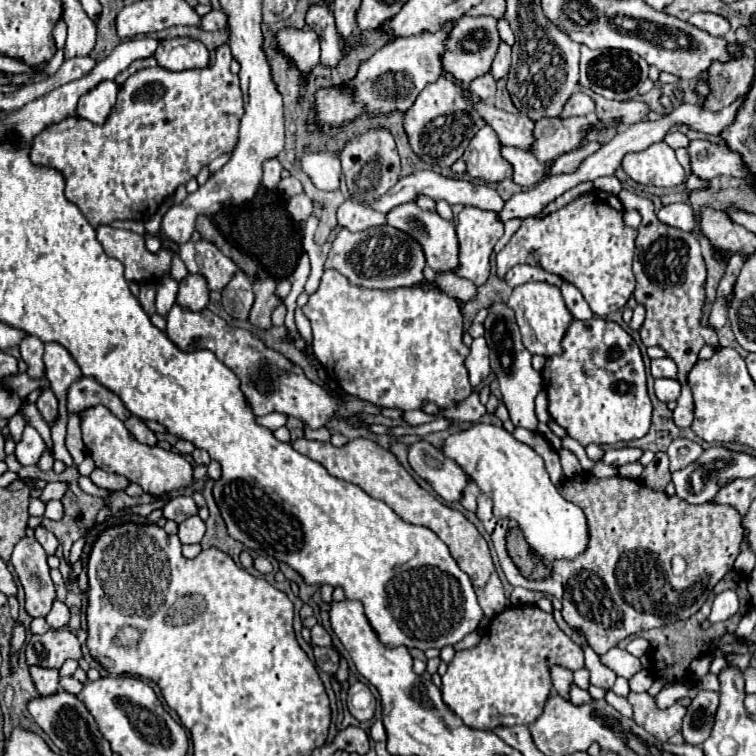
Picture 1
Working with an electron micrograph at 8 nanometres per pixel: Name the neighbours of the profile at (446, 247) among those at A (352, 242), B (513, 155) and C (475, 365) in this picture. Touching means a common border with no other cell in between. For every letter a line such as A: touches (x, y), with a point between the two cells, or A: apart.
A: touches (412, 238)
B: apart
C: apart

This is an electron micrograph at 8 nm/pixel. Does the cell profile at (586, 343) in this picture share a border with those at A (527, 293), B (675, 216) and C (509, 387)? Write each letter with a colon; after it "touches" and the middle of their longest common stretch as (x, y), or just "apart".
A: touches (562, 340)
B: apart
C: touches (542, 381)

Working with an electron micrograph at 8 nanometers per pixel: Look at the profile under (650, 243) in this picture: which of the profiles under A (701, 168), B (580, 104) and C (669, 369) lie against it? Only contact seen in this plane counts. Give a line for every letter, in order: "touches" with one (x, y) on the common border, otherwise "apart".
A: apart
B: apart
C: touches (675, 363)

